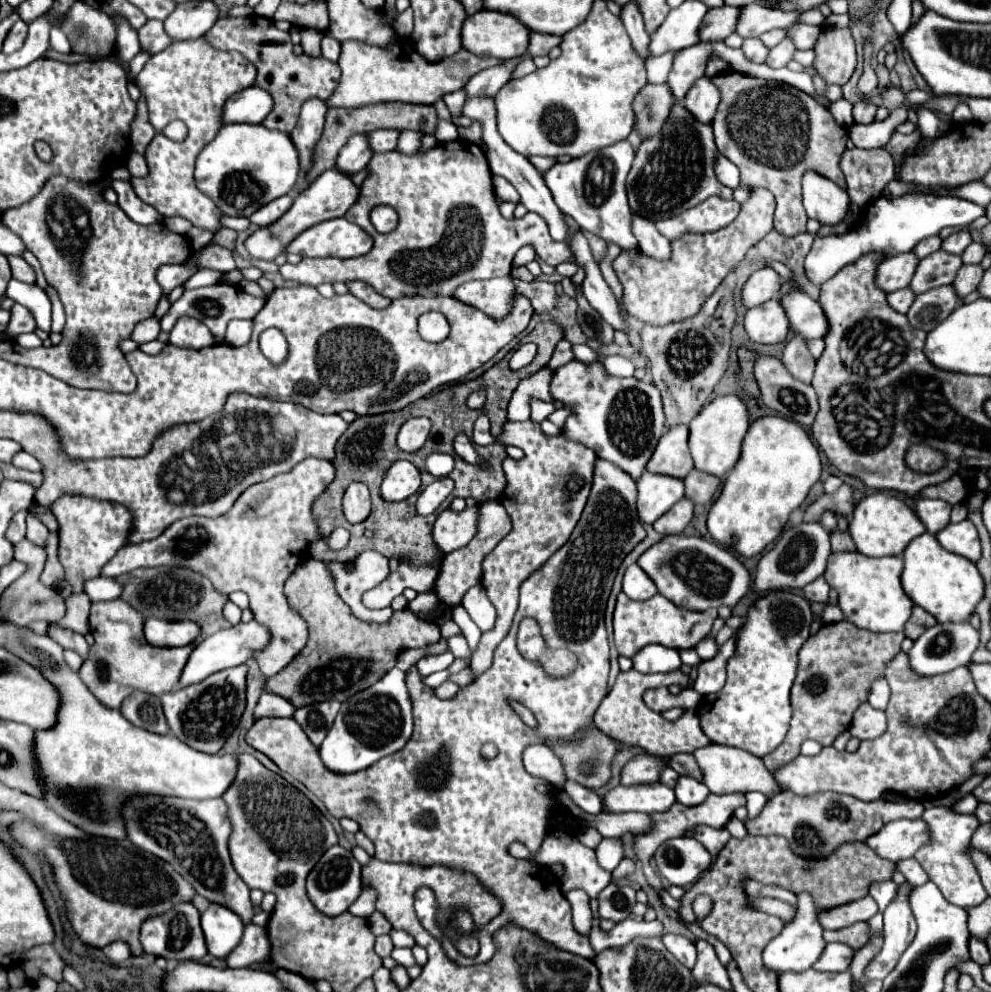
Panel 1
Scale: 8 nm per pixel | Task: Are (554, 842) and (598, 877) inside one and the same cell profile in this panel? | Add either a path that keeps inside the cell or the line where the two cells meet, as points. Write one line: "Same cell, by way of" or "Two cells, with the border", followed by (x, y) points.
Same cell, by way of (576, 855)

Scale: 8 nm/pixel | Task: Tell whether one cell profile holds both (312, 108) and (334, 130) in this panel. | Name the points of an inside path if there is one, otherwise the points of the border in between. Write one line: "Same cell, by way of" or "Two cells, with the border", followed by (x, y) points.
Two cells, with the border (301, 174), (305, 174), (311, 166), (312, 152), (320, 136), (323, 134), (328, 108)

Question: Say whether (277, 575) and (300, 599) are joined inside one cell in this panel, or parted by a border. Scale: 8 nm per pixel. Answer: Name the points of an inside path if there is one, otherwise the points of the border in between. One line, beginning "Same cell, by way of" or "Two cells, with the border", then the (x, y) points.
Two cells, with the border (304, 619), (302, 615), (299, 615), (299, 612), (296, 612), (291, 607), (287, 596), (284, 595), (284, 585), (297, 567)

